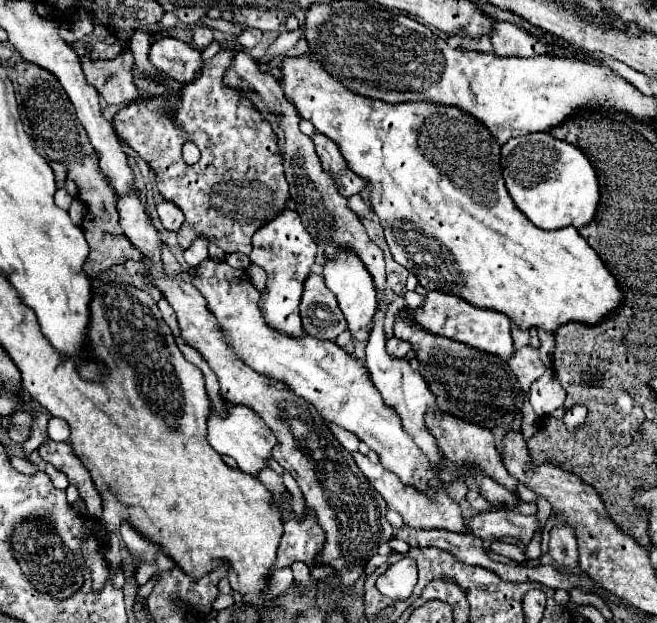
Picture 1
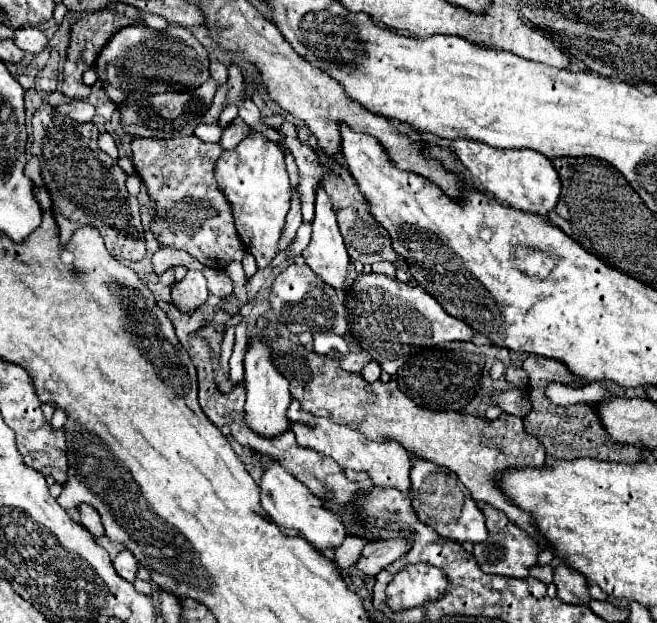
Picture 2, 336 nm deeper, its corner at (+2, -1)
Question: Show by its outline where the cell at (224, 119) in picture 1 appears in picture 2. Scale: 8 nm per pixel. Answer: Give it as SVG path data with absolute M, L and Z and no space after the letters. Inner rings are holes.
M196 135L178 139L132 139L132 163L138 175L144 179L150 197L156 201L156 217L152 221L152 231L162 245L188 251L202 265L212 269L224 269L232 261L242 261L246 249L234 227L232 207L228 199L218 191L216 179L212 175L216 159L224 153L220 143L200 141Z

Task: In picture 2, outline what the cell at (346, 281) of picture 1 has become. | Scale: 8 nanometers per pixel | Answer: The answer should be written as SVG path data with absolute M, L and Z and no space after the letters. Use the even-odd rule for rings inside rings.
M318 187L316 191L316 217L312 221L312 239L308 243L308 247L302 251L302 257L306 261L306 265L320 277L324 279L324 283L328 283L334 289L344 289L346 287L346 275L348 275L348 267L350 267L350 255L344 247L344 239L340 235L338 223L336 223L336 211L332 209L332 203L328 199L328 195L324 193L322 187Z

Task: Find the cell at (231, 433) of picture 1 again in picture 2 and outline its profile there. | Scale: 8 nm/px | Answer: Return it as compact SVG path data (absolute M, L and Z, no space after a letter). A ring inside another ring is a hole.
M272 461L262 471L260 503L262 509L272 517L272 521L278 523L278 527L296 529L316 549L326 549L326 547L334 549L346 537L346 527L342 525L340 517L334 515L330 509L326 509L322 501L312 491L308 491L308 487L304 487L304 483L300 483L292 473L288 473L278 461Z

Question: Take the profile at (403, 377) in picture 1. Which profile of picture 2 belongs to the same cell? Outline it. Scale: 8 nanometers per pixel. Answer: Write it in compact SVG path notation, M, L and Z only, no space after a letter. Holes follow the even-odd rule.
M412 457L412 471L410 471L410 481L412 481L412 507L422 523L430 523L434 531L452 541L472 541L480 543L488 537L486 525L484 525L484 515L478 509L476 501L472 499L468 487L456 479L456 473L448 471L446 467L440 467L438 463Z

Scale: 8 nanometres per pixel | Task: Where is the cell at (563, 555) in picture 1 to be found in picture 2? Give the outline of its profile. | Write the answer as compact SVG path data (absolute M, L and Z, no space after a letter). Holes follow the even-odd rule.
M564 563L554 569L554 585L558 589L558 597L564 603L574 603L574 605L590 603L586 577L582 573L576 573L576 569L572 569Z

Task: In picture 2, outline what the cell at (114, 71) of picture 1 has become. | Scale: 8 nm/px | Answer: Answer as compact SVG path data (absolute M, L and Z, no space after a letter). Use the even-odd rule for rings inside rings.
M75 101L69 104L57 106L56 113L68 115L68 117L76 119L78 123L92 121L92 117L96 115L95 107L86 101Z

